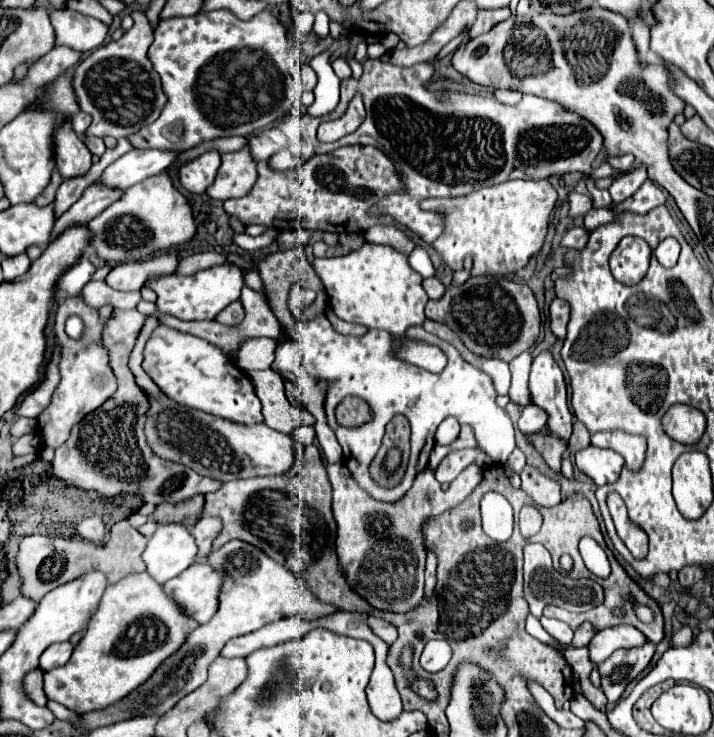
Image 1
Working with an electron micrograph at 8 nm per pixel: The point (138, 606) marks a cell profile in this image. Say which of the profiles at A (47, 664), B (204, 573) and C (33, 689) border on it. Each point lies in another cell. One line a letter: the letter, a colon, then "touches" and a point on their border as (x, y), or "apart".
A: touches (63, 664)
B: touches (178, 605)
C: touches (43, 687)

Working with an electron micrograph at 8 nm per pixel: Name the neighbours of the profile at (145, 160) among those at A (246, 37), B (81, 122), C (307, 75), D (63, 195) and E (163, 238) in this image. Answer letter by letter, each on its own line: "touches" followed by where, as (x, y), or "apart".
A: touches (155, 149)
B: apart
C: apart
D: touches (113, 162)
E: touches (143, 180)

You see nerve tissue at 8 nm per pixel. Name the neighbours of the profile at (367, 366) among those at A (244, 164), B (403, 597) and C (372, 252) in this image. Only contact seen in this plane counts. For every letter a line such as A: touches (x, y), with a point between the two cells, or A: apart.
A: apart
B: touches (371, 496)
C: touches (384, 330)

